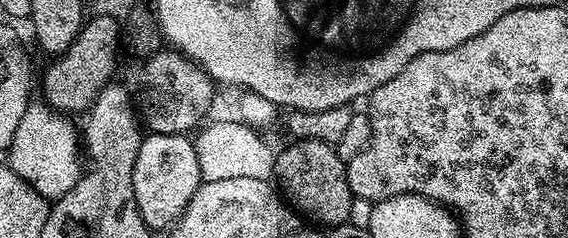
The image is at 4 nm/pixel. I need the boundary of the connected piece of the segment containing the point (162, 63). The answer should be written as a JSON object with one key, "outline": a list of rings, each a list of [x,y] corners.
{"outline":[[[162,49],[146,60],[142,67],[143,84],[139,87],[139,95],[137,91],[137,111],[141,116],[142,126],[150,134],[182,135],[190,132],[190,127],[198,128],[208,118],[207,110],[215,99],[217,84],[183,52]]]}

